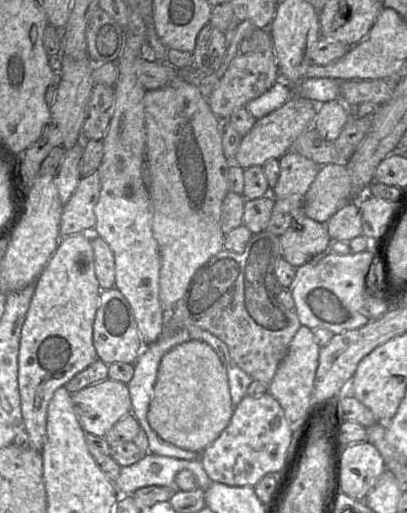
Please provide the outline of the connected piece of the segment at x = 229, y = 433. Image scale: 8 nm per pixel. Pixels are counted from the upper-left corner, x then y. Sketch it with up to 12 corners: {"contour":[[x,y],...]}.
{"contour":[[268,392],[246,395],[201,452],[213,482],[282,469],[292,430]]}

